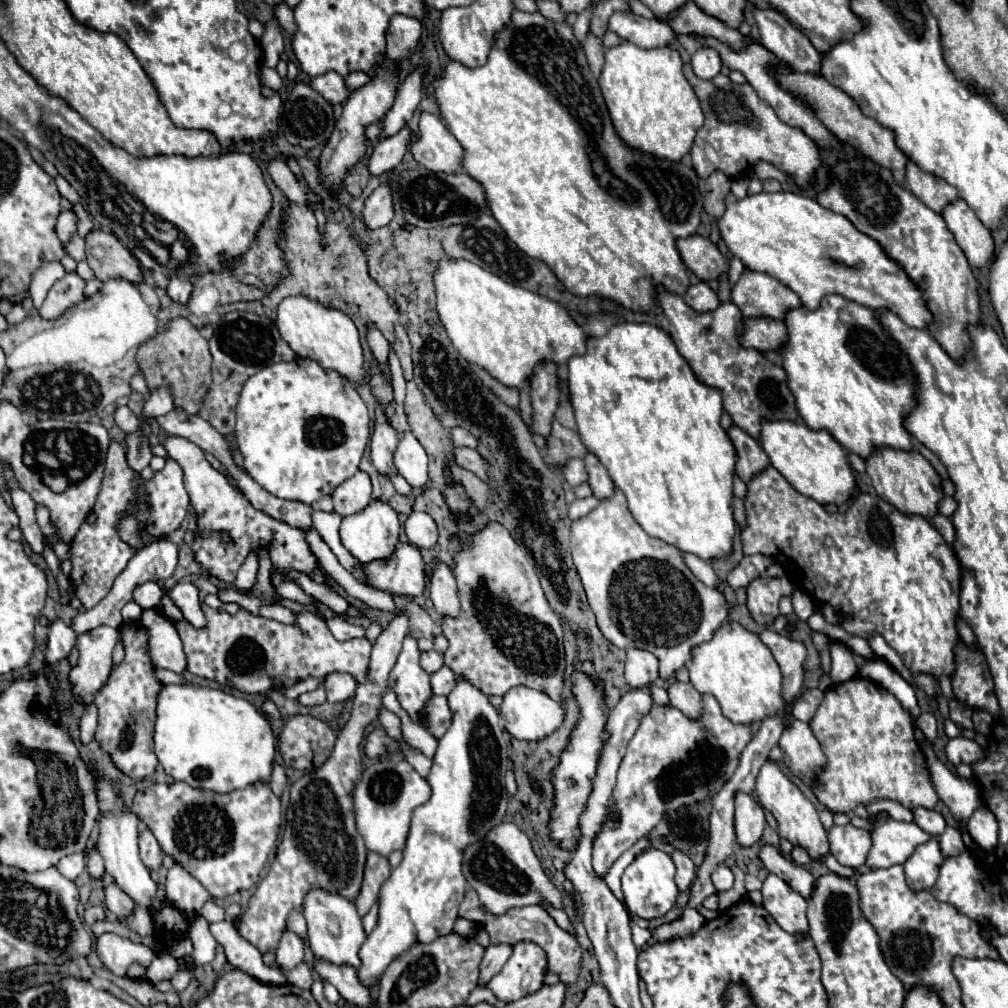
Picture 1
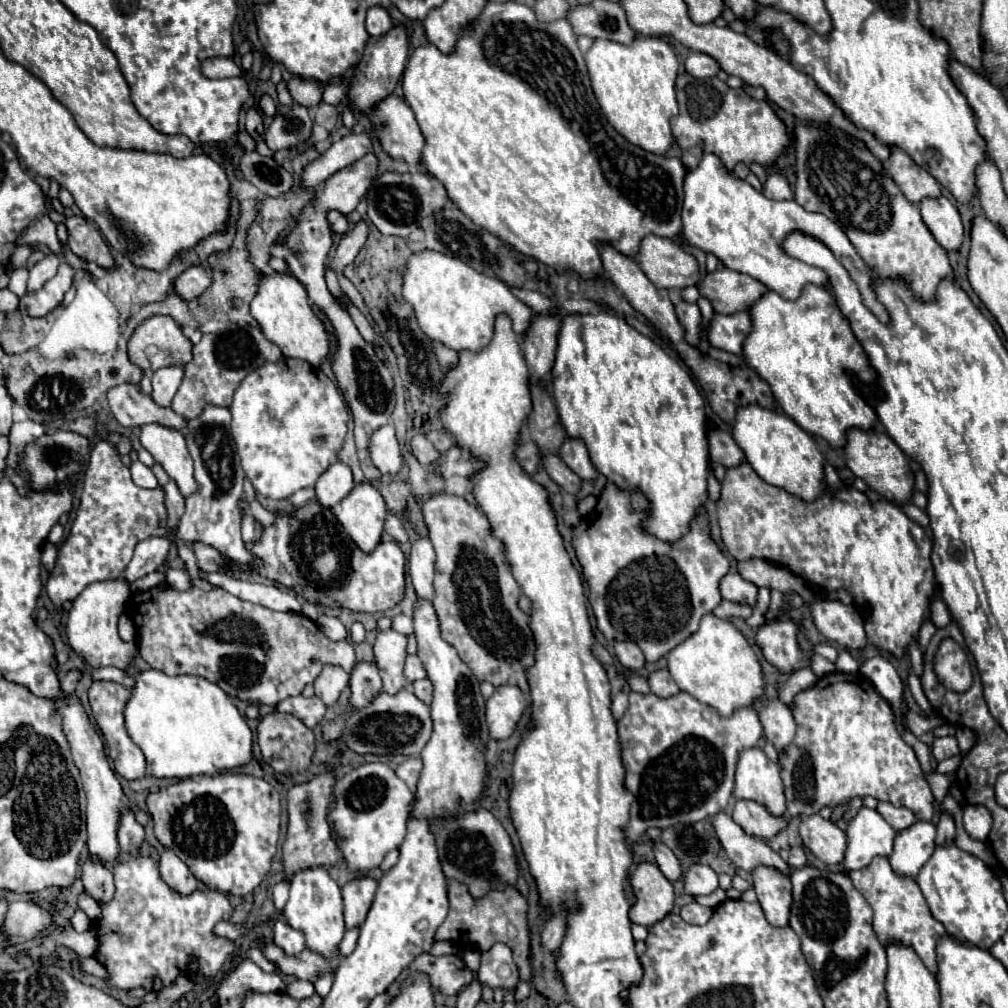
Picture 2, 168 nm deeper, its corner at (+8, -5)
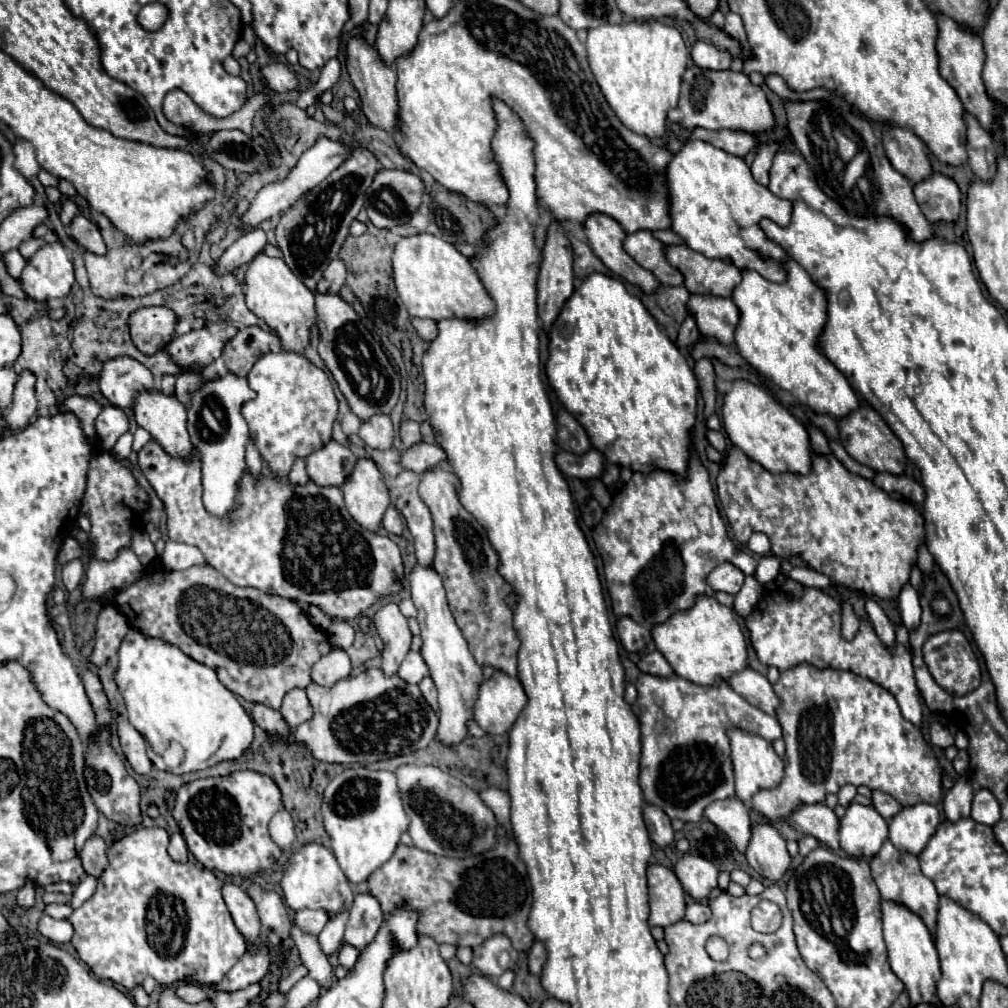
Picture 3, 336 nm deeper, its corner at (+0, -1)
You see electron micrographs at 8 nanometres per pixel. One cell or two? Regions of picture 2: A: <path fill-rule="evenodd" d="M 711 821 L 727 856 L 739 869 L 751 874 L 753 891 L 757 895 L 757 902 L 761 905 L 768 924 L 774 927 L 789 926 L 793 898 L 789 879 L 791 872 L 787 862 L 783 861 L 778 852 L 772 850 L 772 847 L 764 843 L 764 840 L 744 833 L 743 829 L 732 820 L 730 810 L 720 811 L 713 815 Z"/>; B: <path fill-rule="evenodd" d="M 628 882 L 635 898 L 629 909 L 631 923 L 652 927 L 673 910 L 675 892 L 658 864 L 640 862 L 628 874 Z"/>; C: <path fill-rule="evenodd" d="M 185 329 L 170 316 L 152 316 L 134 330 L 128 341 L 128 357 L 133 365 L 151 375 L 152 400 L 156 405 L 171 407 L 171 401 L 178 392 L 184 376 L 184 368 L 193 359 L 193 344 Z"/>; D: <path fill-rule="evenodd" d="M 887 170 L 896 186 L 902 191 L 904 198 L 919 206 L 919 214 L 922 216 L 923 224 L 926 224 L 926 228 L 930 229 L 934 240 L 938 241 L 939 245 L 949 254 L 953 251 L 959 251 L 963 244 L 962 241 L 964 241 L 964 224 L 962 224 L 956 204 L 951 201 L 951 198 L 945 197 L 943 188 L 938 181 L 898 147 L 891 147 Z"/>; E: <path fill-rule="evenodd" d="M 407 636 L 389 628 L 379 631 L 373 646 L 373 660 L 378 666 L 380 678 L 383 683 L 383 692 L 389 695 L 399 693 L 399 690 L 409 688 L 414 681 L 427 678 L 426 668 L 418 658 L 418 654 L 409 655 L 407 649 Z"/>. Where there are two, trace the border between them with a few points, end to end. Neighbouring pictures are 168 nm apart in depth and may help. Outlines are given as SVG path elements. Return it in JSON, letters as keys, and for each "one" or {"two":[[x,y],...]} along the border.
{"A":{"two":[[751,873],[758,865],[770,865],[779,869],[788,877]]},"B":"one","C":{"two":[[182,368],[176,365],[167,365],[158,368],[150,374]]},"D":{"two":[[942,195],[924,197],[918,203],[919,205]]},"E":{"two":[[408,654],[403,666],[403,675],[411,683]]}}

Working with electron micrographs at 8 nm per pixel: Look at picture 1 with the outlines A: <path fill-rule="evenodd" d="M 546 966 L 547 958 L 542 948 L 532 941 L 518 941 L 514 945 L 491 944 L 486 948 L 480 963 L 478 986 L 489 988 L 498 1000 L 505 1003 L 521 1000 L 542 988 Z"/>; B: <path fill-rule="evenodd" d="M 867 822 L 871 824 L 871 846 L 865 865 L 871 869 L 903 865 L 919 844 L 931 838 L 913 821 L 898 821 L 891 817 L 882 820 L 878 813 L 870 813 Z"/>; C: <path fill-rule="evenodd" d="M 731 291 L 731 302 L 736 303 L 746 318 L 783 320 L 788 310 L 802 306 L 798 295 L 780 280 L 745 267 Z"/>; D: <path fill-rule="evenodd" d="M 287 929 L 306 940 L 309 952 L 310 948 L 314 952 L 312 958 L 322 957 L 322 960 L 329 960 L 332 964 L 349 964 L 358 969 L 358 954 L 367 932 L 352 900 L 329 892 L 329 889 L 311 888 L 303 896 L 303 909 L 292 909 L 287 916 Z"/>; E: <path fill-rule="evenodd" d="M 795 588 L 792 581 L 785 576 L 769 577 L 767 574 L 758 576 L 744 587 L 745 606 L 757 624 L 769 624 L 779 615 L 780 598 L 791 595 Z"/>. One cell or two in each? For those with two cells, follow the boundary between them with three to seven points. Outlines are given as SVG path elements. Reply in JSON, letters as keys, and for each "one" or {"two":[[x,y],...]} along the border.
{"A":{"two":[[512,945],[507,959],[489,980],[487,986]]},"B":"one","C":"one","D":{"two":[[301,909],[306,925],[306,939]]},"E":"one"}

